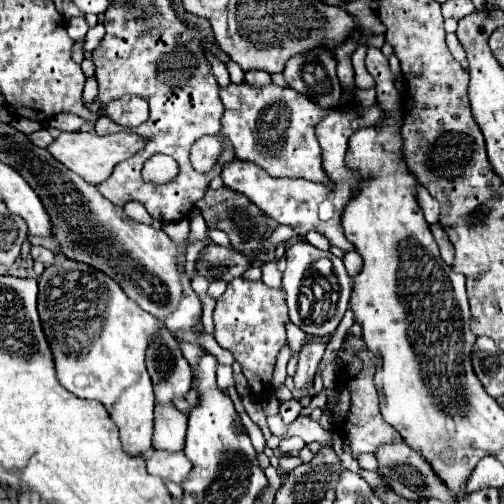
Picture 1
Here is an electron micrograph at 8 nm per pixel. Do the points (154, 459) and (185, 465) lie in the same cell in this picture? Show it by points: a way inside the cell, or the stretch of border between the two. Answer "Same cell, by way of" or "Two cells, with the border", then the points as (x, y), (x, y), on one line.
Same cell, by way of (169, 462)

